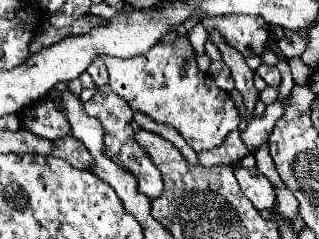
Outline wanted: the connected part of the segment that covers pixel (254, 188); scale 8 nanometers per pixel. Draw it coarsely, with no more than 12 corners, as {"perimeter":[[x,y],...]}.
{"perimeter":[[257,167],[237,170],[255,208],[275,206],[275,190]]}

